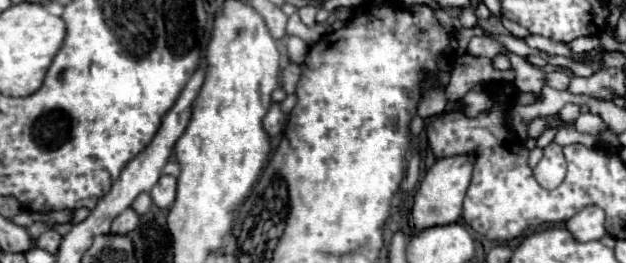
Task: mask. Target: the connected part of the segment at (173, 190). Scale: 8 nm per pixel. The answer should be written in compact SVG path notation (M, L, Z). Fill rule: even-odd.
M161 175L157 185L149 191L155 205L161 209L167 209L173 205L175 195L177 195L177 179L173 175Z

